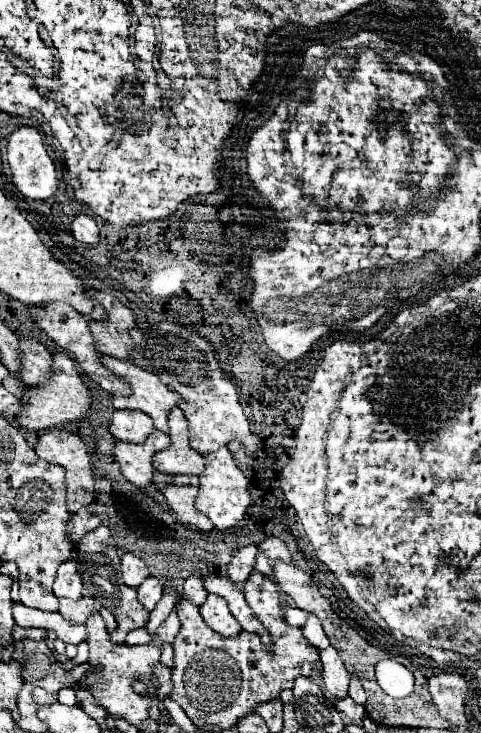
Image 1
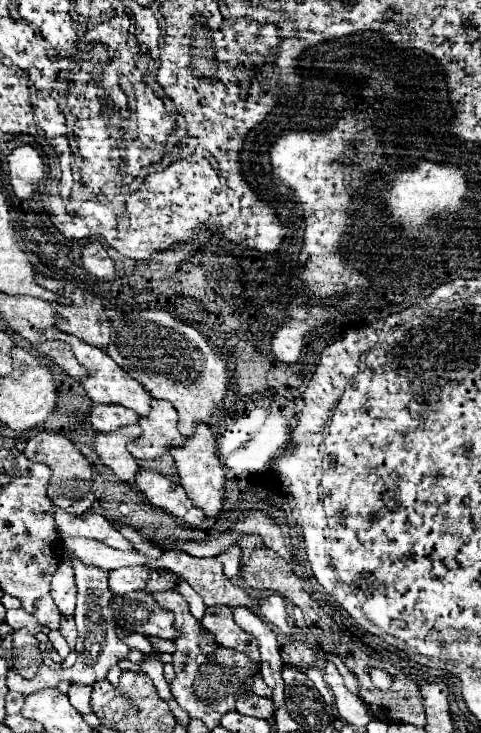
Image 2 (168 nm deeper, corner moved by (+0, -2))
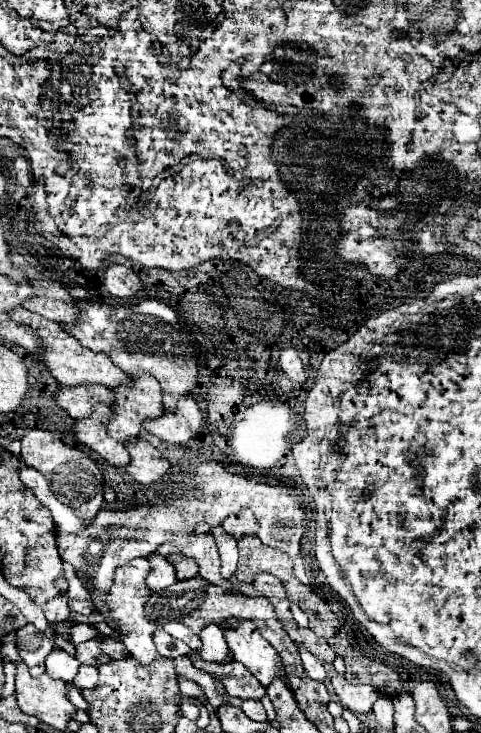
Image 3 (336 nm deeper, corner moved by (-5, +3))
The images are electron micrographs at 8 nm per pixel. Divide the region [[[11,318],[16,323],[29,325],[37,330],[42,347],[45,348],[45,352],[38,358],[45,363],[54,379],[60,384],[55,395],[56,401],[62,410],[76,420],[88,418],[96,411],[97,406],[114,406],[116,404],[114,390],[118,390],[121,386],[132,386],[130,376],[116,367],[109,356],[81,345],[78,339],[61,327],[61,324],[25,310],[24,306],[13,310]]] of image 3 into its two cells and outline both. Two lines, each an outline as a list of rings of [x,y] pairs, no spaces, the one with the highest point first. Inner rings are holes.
[[[24,306],[16,308],[11,314],[13,321],[19,324],[29,325],[37,330],[41,338],[42,347],[45,352],[38,358],[45,363],[52,376],[59,382],[60,386],[81,387],[81,386],[102,386],[109,390],[118,390],[121,386],[132,386],[132,379],[116,367],[109,356],[105,353],[91,351],[78,342],[73,335],[65,331],[61,324],[54,323],[42,315],[25,310]]]
[[[60,386],[55,397],[62,410],[76,420],[88,418],[97,406],[112,407],[116,404],[114,390],[102,386]]]

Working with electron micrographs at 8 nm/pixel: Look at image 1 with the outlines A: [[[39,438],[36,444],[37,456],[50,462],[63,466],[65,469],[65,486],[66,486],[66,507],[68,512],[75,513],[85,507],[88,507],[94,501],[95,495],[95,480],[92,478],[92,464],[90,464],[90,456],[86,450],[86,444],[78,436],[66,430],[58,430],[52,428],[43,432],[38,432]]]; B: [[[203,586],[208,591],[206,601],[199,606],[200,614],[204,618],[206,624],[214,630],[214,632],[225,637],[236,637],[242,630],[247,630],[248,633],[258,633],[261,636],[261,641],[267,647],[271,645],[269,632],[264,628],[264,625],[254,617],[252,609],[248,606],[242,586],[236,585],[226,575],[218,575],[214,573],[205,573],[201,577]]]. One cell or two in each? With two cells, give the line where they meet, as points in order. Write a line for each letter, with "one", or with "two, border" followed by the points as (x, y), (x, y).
A: one
B: two, border (209, 593), (216, 593), (228, 605), (229, 611), (243, 629)

